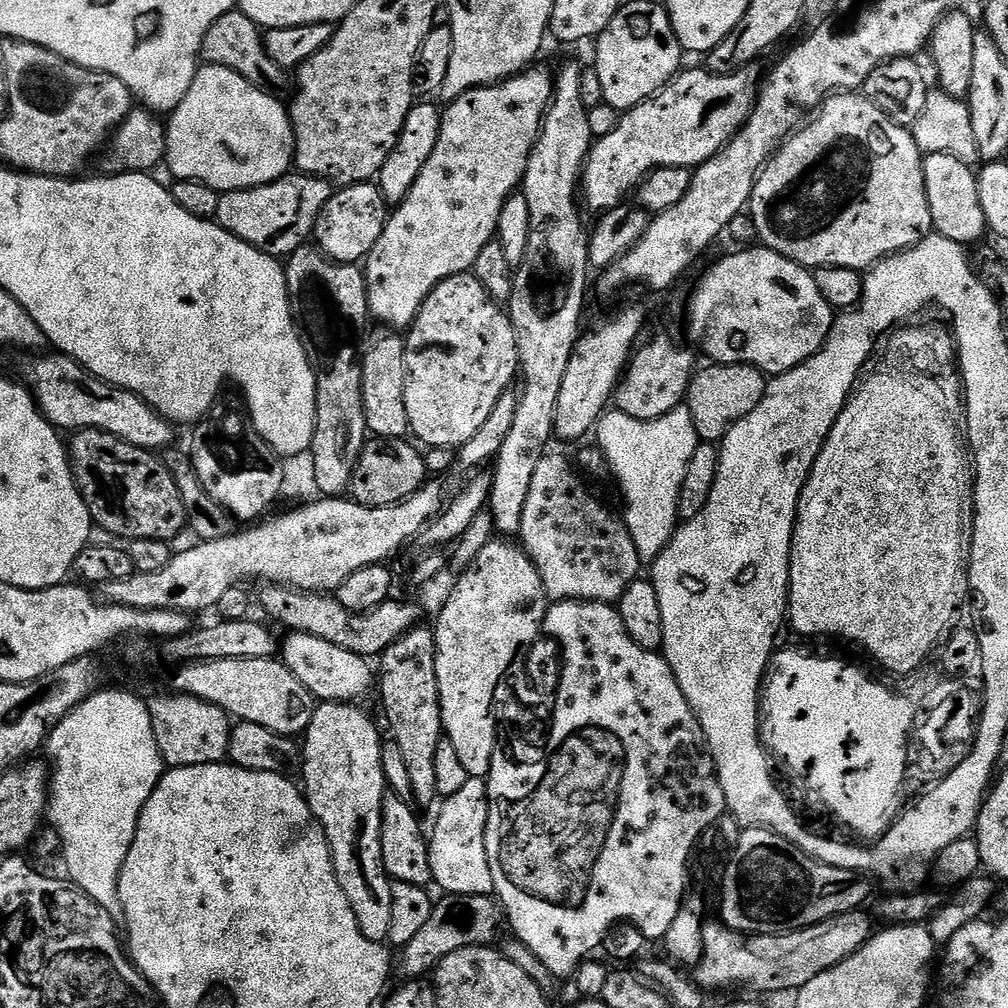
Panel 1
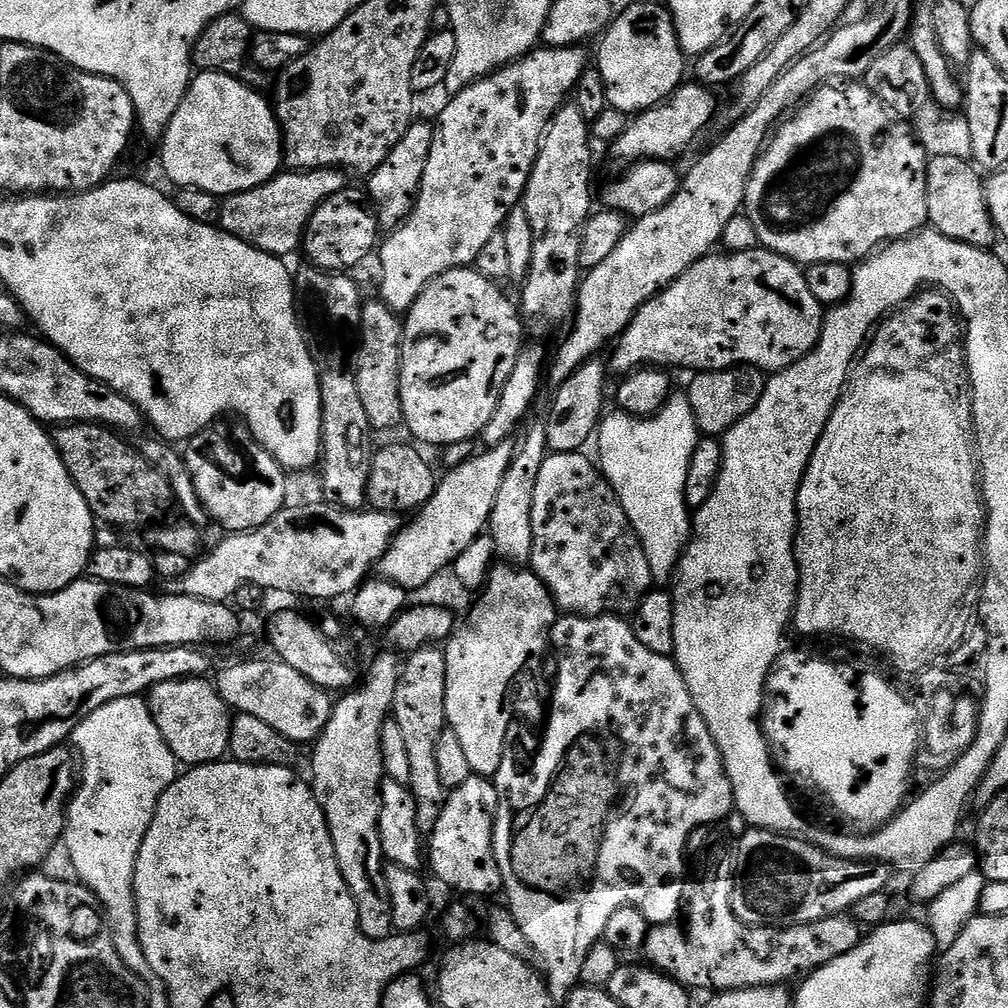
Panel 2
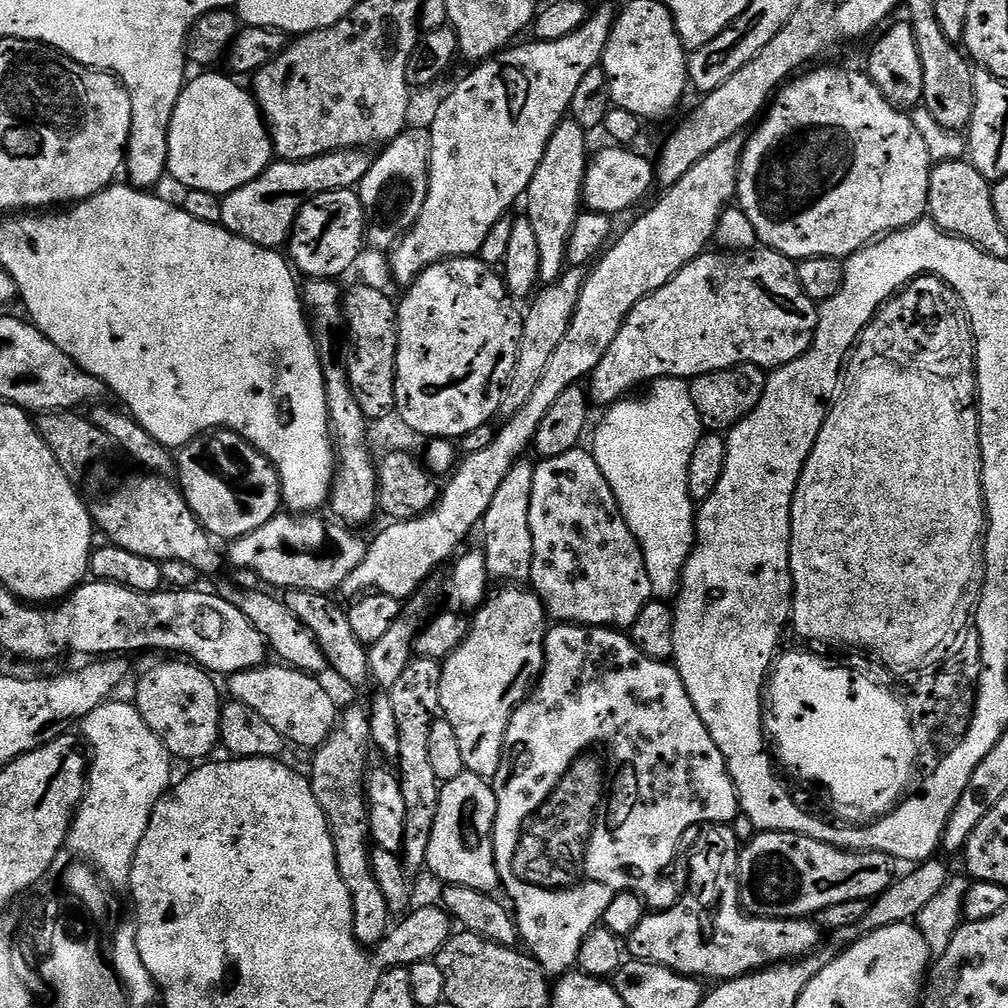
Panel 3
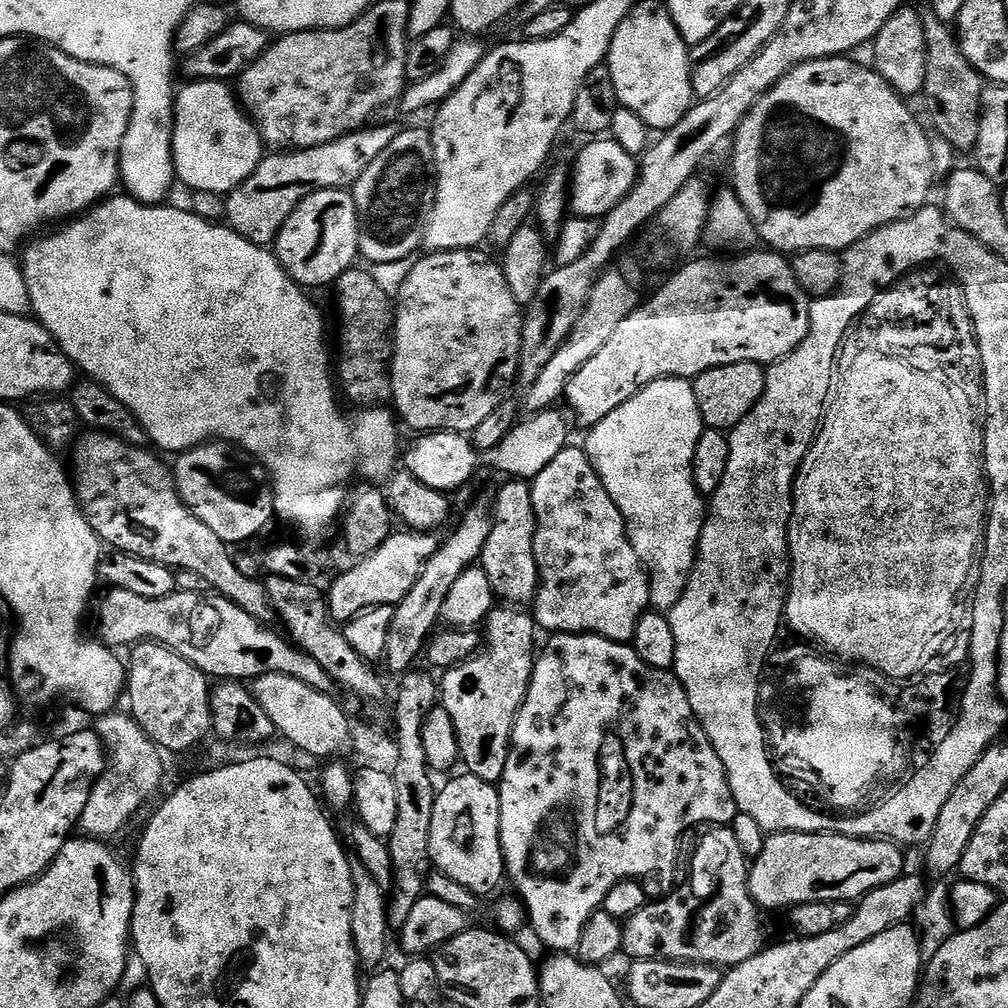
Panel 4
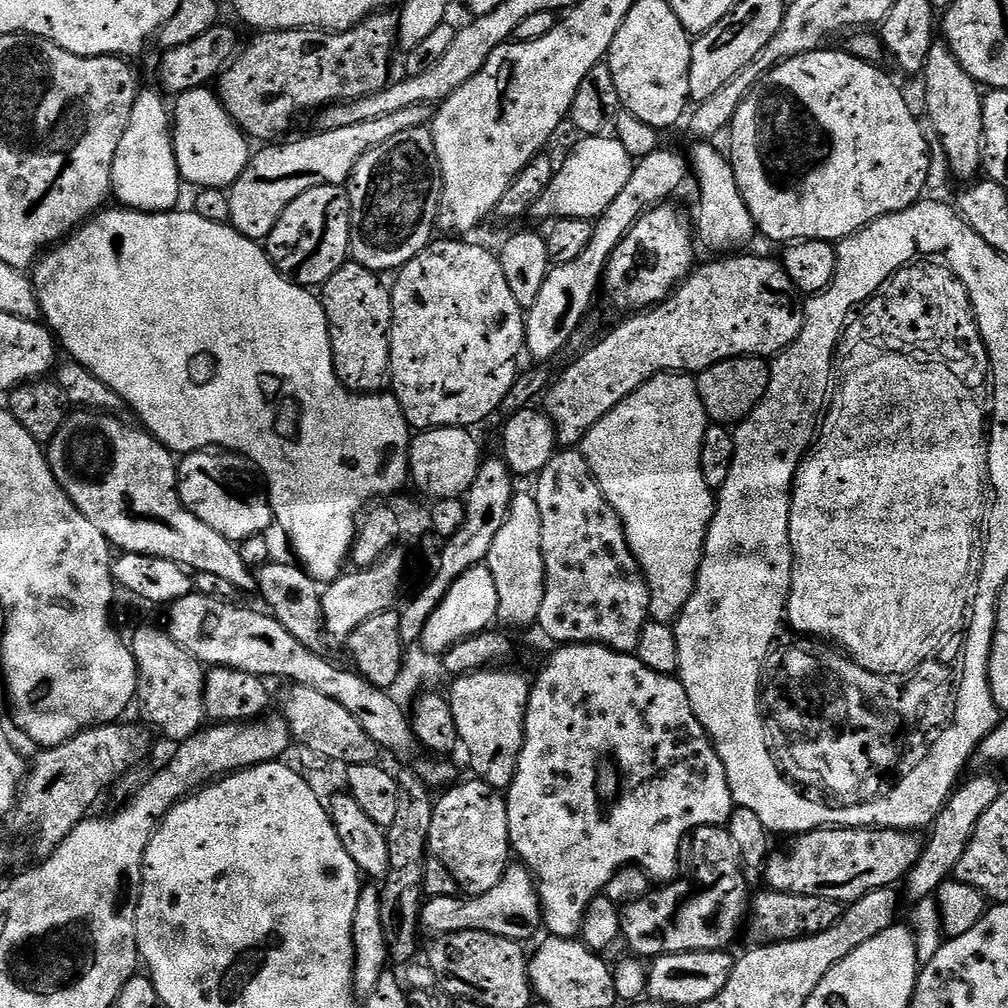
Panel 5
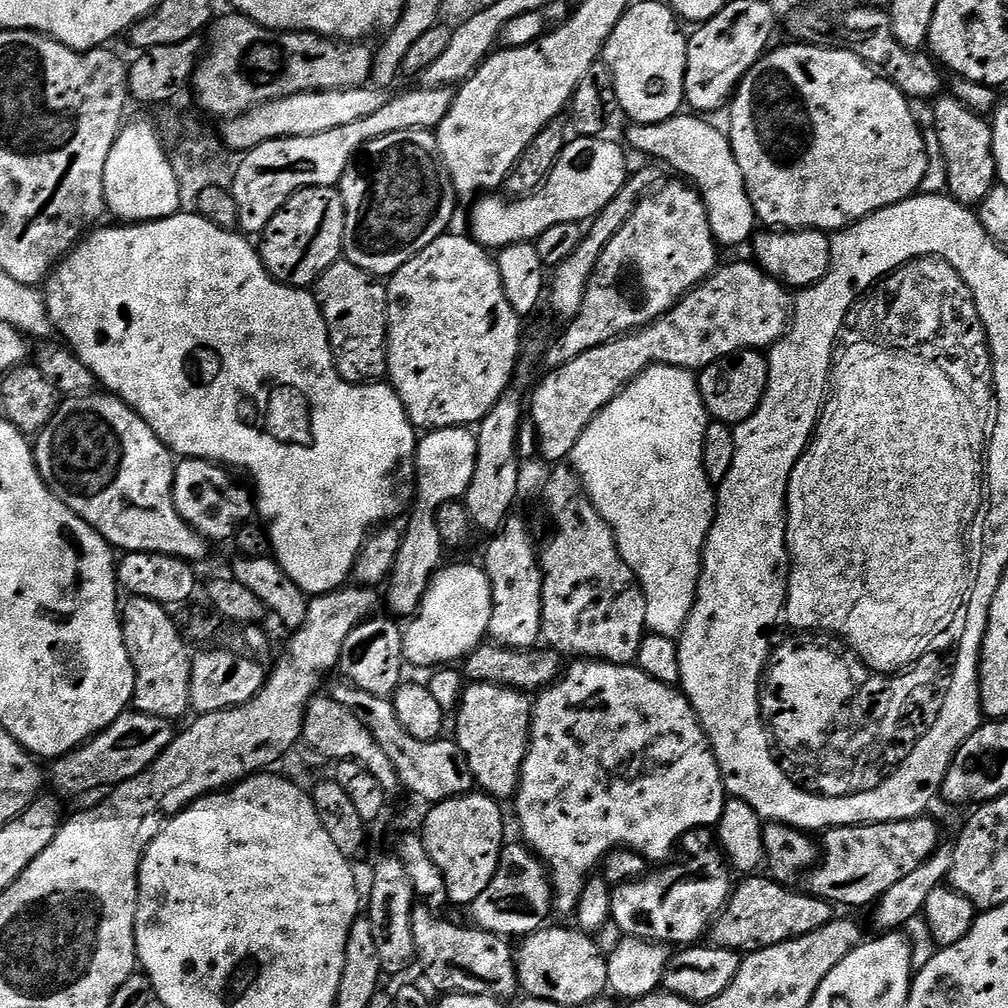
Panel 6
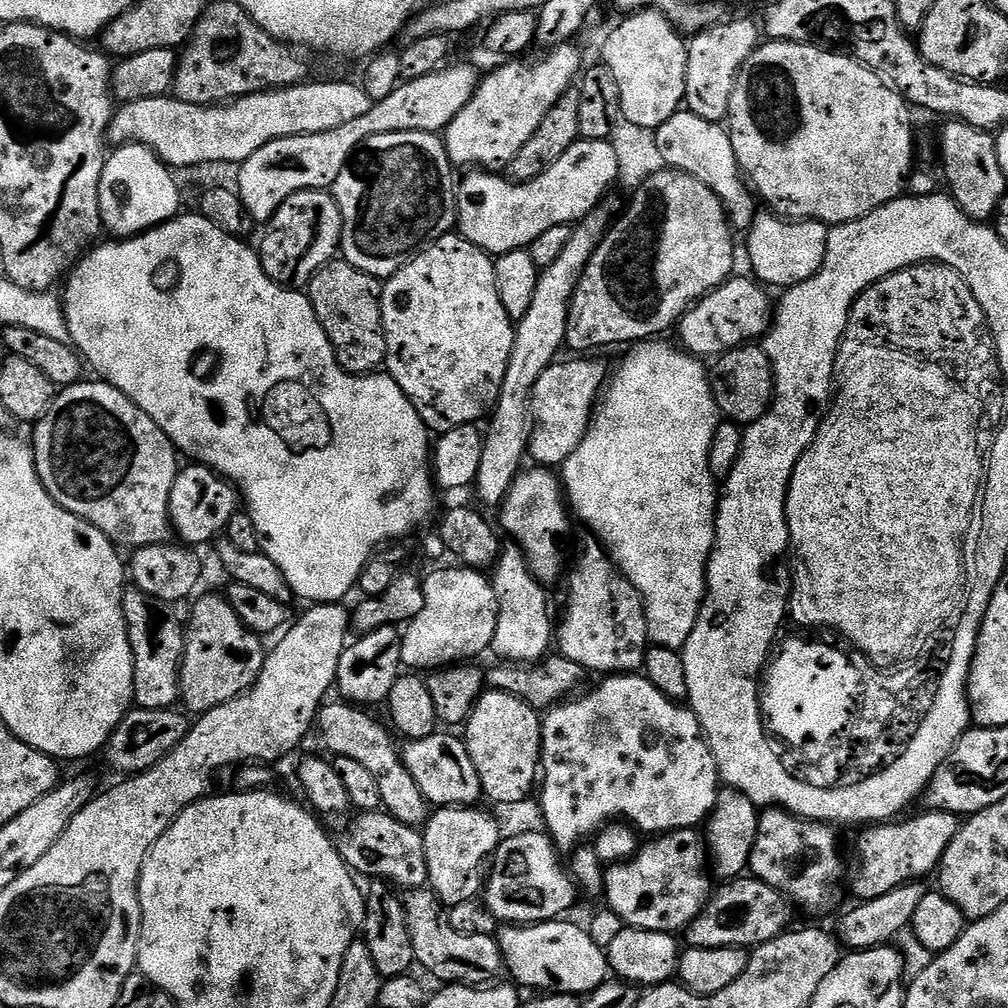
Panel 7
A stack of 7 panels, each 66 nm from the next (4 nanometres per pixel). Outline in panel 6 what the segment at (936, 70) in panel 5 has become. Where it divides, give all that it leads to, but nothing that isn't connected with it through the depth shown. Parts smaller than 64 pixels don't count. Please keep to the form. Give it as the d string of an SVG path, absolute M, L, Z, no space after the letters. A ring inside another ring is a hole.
M940 98L935 101L932 116L936 119L936 128L940 131L940 152L944 155L944 168L948 171L947 195L959 204L965 206L979 206L990 194L992 188L997 187L996 163L992 149L992 125L983 115L970 111L964 104L954 98Z

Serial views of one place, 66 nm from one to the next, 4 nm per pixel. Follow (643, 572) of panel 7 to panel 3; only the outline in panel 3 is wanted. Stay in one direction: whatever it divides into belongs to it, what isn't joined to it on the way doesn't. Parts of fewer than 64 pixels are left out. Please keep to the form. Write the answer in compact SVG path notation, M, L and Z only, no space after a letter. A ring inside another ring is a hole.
M665 378L655 381L647 389L648 396L641 400L625 398L619 401L620 421L617 424L598 425L596 437L590 443L592 457L598 462L598 470L606 474L606 482L610 482L610 490L614 490L620 513L640 543L650 574L652 595L657 601L663 602L671 601L679 593L684 567L692 552L692 545L696 543L697 513L694 511L693 500L688 496L686 474L690 466L690 454L694 454L694 446L698 446L702 429L688 386L689 381Z

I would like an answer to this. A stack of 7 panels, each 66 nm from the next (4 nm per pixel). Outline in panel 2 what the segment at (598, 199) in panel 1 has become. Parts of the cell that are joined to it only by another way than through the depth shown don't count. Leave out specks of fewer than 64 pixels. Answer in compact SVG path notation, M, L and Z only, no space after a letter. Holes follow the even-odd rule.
M685 82L676 89L669 100L664 100L658 106L639 113L629 123L622 138L611 145L613 152L620 160L639 162L641 160L671 161L671 156L680 156L704 131L708 123L716 116L716 96L711 87L699 82Z

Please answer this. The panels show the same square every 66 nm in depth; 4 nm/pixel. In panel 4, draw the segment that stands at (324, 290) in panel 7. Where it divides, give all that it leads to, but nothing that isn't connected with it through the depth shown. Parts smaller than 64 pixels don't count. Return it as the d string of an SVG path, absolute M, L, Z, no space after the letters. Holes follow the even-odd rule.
M360 266L342 274L334 285L336 316L340 319L340 353L334 356L334 372L339 387L364 408L384 406L392 398L392 361L394 359L394 300Z

